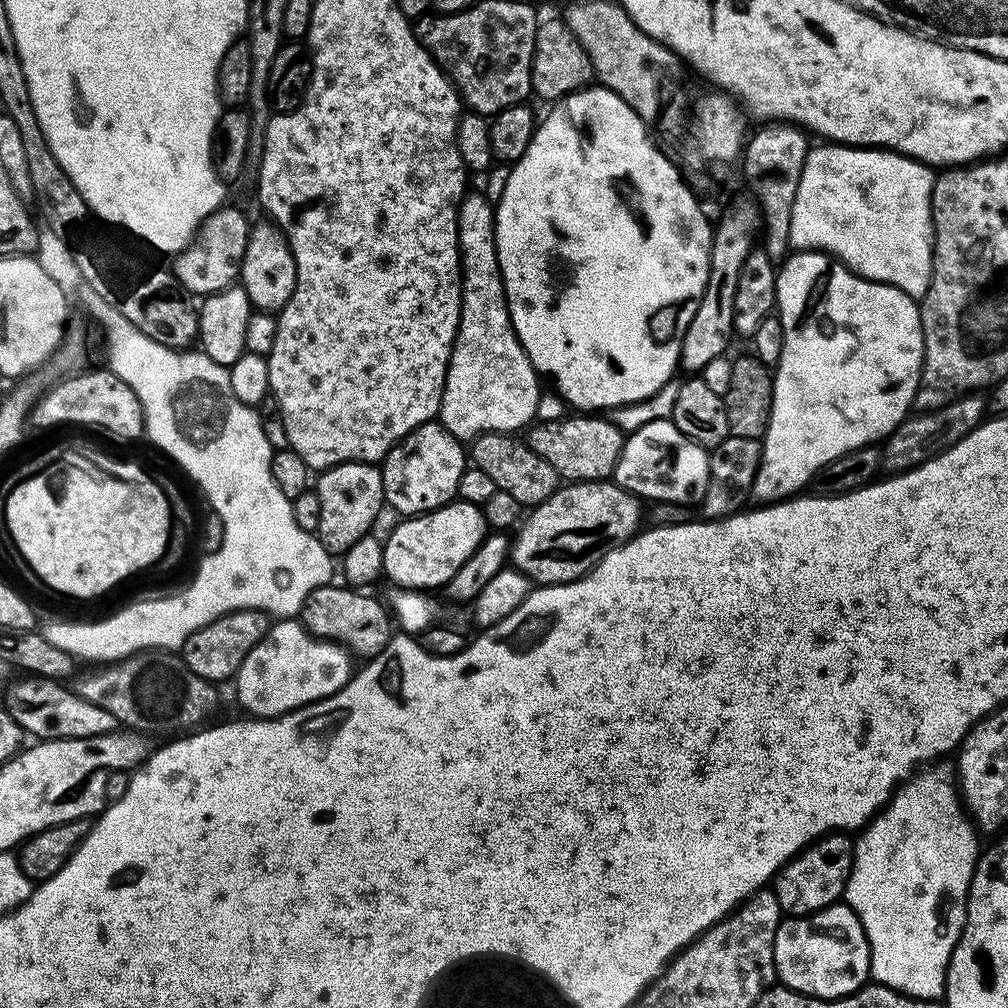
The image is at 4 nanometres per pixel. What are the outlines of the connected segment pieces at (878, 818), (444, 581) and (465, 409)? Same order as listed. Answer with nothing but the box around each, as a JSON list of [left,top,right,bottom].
[[843,770,978,1000],[383,499,486,589],[438,195,542,442]]

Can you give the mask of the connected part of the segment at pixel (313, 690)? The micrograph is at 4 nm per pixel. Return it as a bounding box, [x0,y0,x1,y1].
[234,618,354,718]

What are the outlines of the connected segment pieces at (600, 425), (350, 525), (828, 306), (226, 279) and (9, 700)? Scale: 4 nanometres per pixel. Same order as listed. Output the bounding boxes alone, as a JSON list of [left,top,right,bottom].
[[526,414,626,481],[314,462,386,554],[751,250,924,506],[174,208,250,298],[2,679,118,741]]

